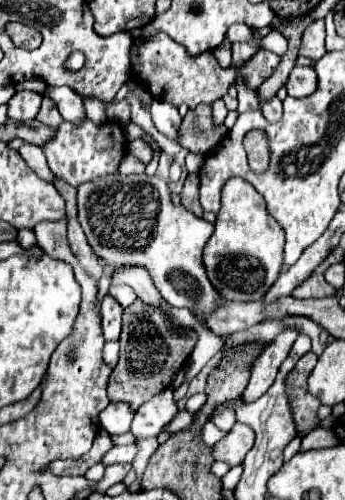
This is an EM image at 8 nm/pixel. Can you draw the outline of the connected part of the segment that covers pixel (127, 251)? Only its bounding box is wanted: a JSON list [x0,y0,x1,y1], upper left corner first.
[76,171,220,317]

